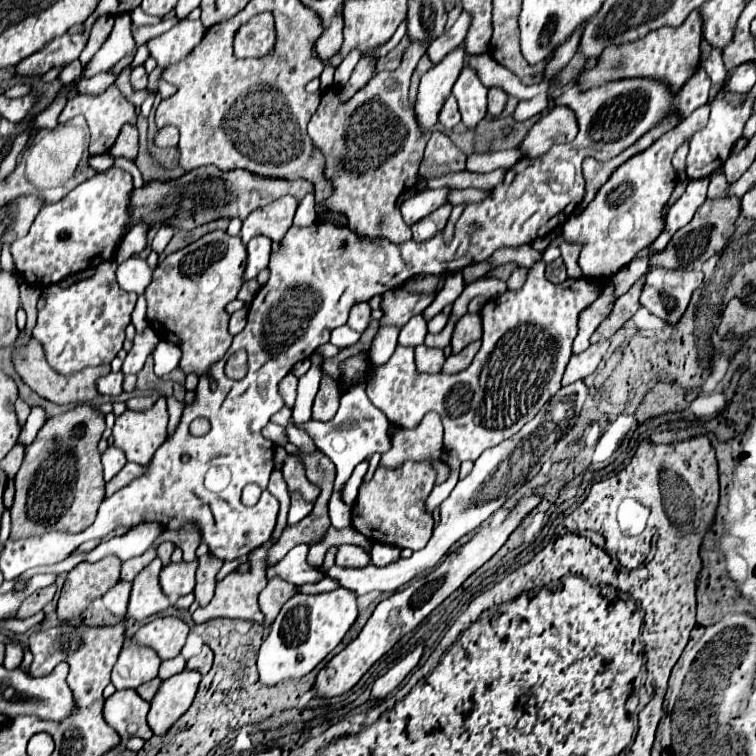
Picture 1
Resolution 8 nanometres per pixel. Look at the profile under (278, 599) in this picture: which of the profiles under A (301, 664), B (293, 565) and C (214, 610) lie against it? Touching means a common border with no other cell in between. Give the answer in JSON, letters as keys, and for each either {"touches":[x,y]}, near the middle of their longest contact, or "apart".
{"A":{"touches":[281,608]},"B":{"touches":[283,580]},"C":{"touches":[258,602]}}

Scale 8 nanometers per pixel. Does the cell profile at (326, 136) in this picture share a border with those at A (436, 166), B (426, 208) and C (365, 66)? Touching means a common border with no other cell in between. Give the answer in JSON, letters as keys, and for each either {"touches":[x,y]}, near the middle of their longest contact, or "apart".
{"A":{"touches":[423,155]},"B":{"touches":[418,220]},"C":{"touches":[355,93]}}

